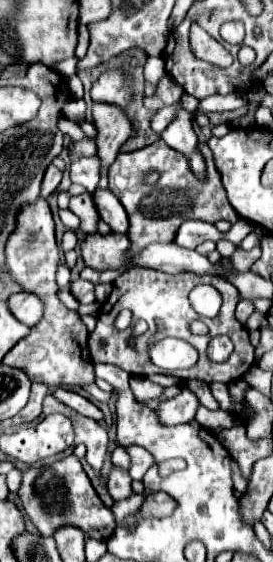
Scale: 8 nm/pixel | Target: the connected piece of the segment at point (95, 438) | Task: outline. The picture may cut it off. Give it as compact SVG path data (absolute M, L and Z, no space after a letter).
M51 394L45 398L43 402L43 414L39 418L45 418L53 412L59 412L59 414L65 414L71 422L73 422L73 428L75 428L75 440L74 445L85 444L87 446L87 462L93 470L101 470L107 456L109 456L109 436L107 436L107 430L97 424L95 420L87 418L87 416L81 416L77 414L75 410L63 406L61 402L57 402Z

